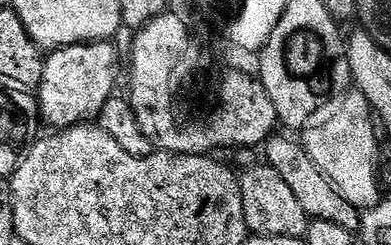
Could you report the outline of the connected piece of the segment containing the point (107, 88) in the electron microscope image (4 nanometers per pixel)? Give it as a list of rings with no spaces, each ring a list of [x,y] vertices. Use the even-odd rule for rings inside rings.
[[[109,42],[68,44],[45,56],[39,85],[39,116],[49,120],[50,129],[64,130],[89,124],[105,108],[117,80],[117,52]]]

